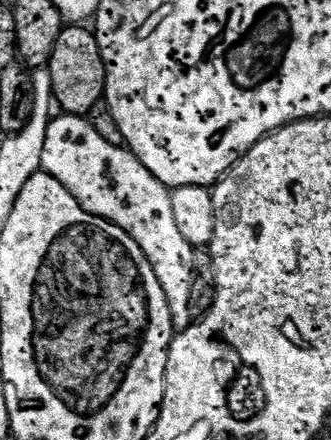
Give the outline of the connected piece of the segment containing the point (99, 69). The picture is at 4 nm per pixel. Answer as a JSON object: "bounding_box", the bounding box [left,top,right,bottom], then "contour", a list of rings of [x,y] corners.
{"bounding_box":[46,24,107,117],"contour":[[[82,24],[67,25],[59,34],[59,42],[46,69],[51,74],[53,101],[63,113],[85,117],[98,102],[103,101],[107,66],[102,60],[95,33],[89,27]]]}

